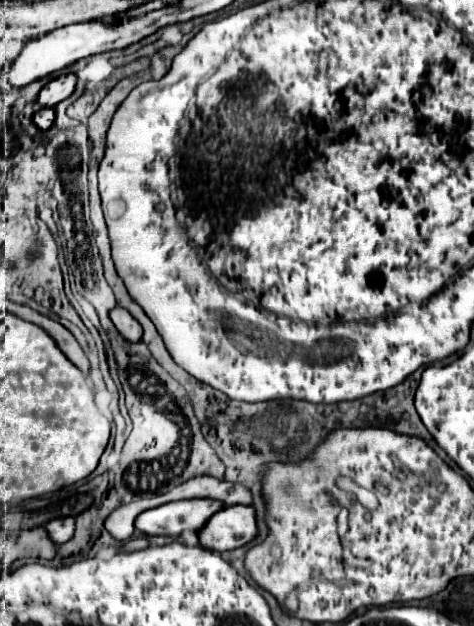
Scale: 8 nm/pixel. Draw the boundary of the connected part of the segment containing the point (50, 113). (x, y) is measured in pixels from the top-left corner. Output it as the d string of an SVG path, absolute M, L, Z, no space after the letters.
M42 107L36 115L34 115L34 123L40 127L40 129L50 129L54 125L54 119L56 119L56 109L54 107Z

